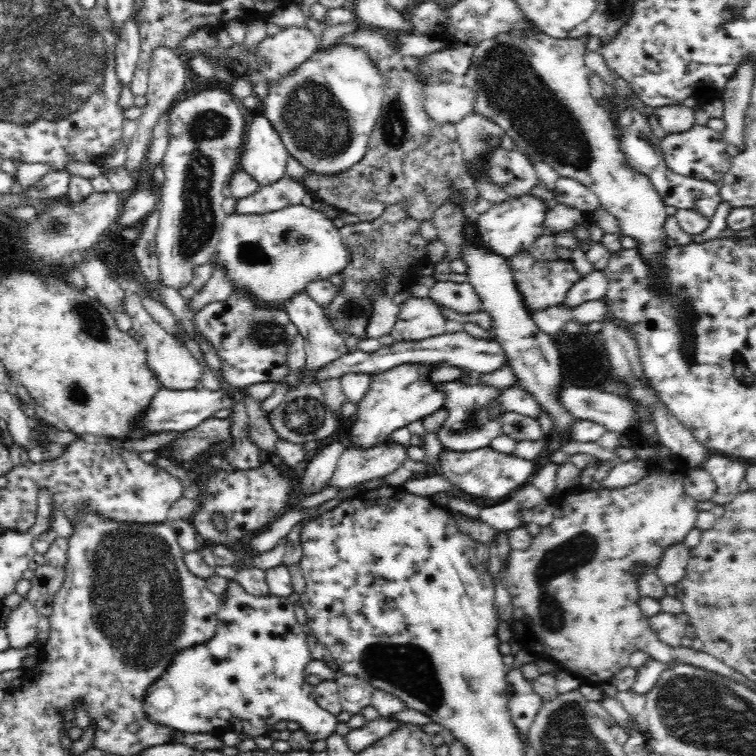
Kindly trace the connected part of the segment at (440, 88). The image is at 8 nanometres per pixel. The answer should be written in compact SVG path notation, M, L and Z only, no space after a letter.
M459 80L430 84L424 92L423 107L438 124L460 122L473 112L474 91Z

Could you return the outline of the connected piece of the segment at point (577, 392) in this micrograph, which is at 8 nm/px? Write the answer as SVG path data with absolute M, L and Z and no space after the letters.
M563 385L560 401L577 419L597 422L610 432L627 434L628 428L638 424L634 402L601 387L585 389Z

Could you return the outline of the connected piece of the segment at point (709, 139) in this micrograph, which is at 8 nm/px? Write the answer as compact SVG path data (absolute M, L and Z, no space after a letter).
M693 125L686 132L668 133L660 139L660 148L662 149L666 166L672 169L676 174L701 178L702 180L712 180L720 182L723 176L728 172L733 157L726 152L728 143L724 135L708 125Z

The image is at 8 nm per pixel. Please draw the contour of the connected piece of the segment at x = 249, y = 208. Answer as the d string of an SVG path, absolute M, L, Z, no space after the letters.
M288 177L261 186L254 194L235 202L235 212L242 215L264 214L302 204L308 192L304 185Z

